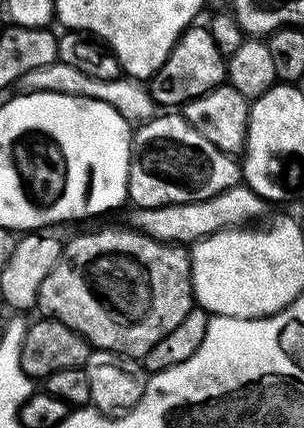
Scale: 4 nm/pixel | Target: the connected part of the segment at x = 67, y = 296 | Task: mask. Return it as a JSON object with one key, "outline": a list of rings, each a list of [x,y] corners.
{"outline":[[[125,227],[125,229],[96,229],[93,233],[80,233],[77,237],[72,237],[69,241],[66,241],[63,257],[54,267],[54,271],[50,271],[50,275],[46,275],[46,283],[42,283],[40,288],[38,305],[41,310],[44,308],[42,310],[43,316],[53,317],[58,323],[64,323],[66,327],[70,327],[78,335],[85,337],[93,350],[104,350],[122,357],[143,359],[146,351],[150,351],[150,347],[154,347],[154,343],[158,343],[158,339],[162,339],[162,335],[170,335],[170,331],[174,331],[174,327],[178,327],[178,323],[182,323],[182,319],[186,319],[186,315],[194,307],[192,259],[185,246],[167,245],[164,241],[148,237],[131,227]]]}

